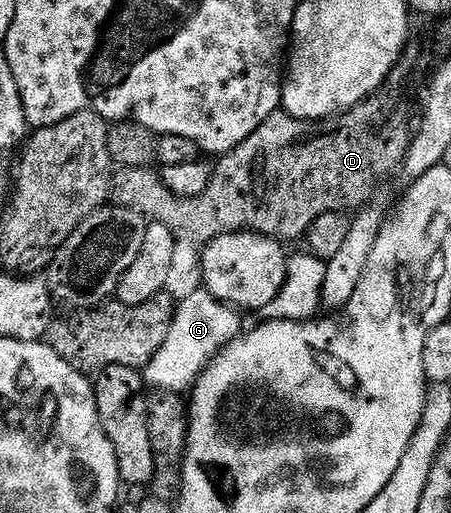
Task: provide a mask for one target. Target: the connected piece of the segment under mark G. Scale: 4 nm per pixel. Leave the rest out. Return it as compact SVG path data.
M204 288L178 301L164 345L143 369L144 381L160 391L188 393L216 354L242 333L241 316L238 309L213 297Z

